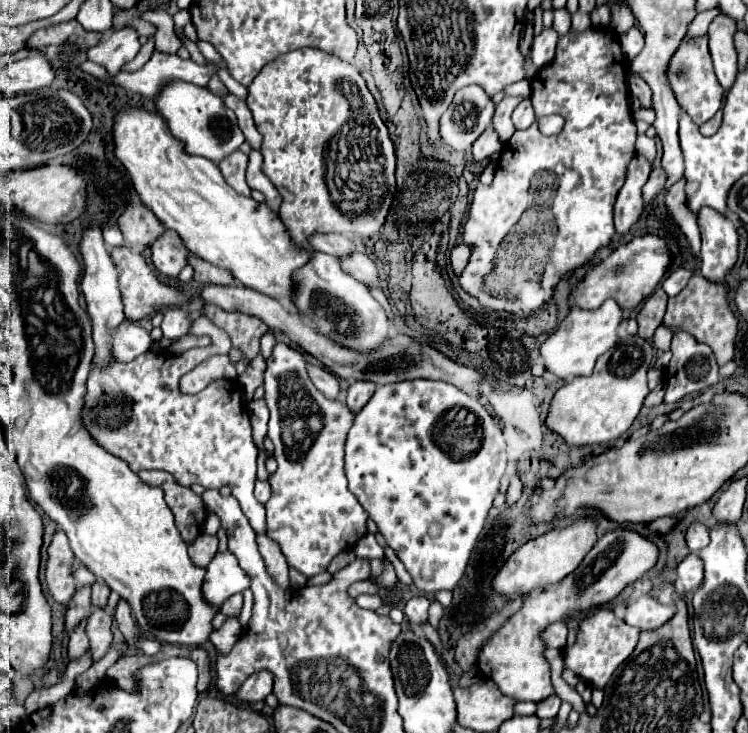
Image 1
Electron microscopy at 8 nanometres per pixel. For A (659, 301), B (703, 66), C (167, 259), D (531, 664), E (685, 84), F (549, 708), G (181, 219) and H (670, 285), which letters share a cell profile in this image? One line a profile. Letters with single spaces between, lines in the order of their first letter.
A
B E
C
D
F
G
H

